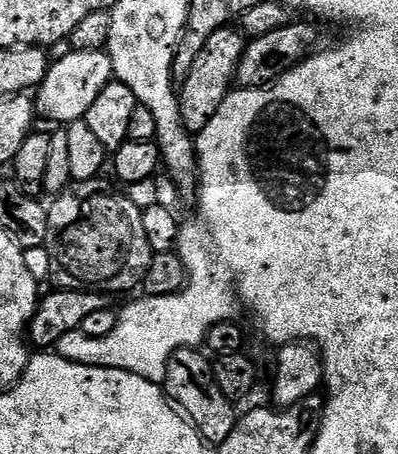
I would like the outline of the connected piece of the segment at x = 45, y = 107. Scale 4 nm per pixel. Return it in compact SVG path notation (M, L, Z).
M73 50L69 52L66 58L61 58L52 63L47 72L47 76L41 81L40 86L35 91L35 105L38 115L42 119L50 118L51 121L57 122L53 124L68 124L70 122L82 121L87 112L87 108L91 108L91 104L95 104L95 96L99 96L99 92L103 92L103 88L113 78L113 65L105 50L96 50L95 52L79 52Z

